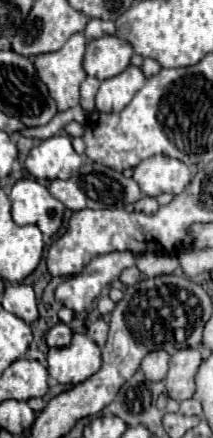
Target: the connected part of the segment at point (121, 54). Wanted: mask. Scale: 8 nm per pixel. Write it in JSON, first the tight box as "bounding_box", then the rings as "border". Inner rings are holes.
{"bounding_box":[84,35,132,81],"border":[[[114,35],[92,39],[84,55],[84,71],[100,81],[122,73],[130,65],[132,47]]]}

